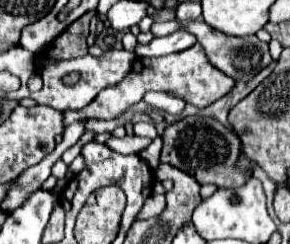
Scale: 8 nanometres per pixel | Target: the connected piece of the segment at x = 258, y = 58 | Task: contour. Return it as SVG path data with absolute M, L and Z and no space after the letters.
M176 20L168 22L155 22L151 27L151 31L155 37L162 37L169 35L179 29L189 29L197 41L201 43L201 47L205 49L211 65L215 65L219 71L223 71L225 75L233 77L235 81L249 81L253 79L261 69L265 69L271 61L271 55L269 55L269 45L259 41L255 35L249 35L249 37L231 37L231 35L225 35L225 33L219 33L215 31L213 27L209 27L207 23L203 21L184 21L179 22Z

